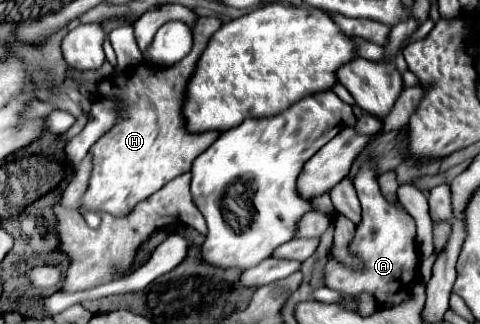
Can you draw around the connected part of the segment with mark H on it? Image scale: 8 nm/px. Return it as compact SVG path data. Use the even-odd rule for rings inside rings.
M199 17L195 31L193 31L193 49L191 53L171 65L171 67L157 67L151 63L141 63L131 75L111 75L103 83L99 83L99 91L107 95L117 95L123 105L125 113L123 119L103 135L93 147L93 175L87 193L83 195L81 209L83 211L107 211L111 215L127 215L131 209L159 191L165 183L183 175L191 169L191 163L203 149L211 147L219 137L219 131L209 133L191 133L187 131L185 117L183 117L183 103L187 93L187 83L197 67L201 53L207 47L209 37L223 25L219 17Z

